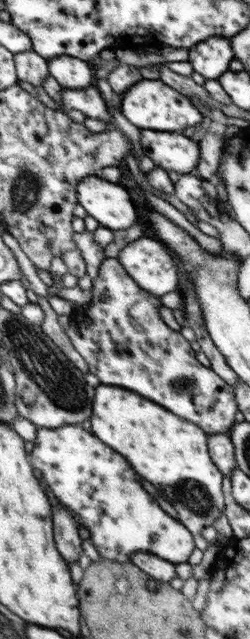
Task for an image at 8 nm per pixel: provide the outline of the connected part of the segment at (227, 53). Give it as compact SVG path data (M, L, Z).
M209 37L189 48L189 62L193 70L209 80L219 80L234 59L233 42L229 37Z

